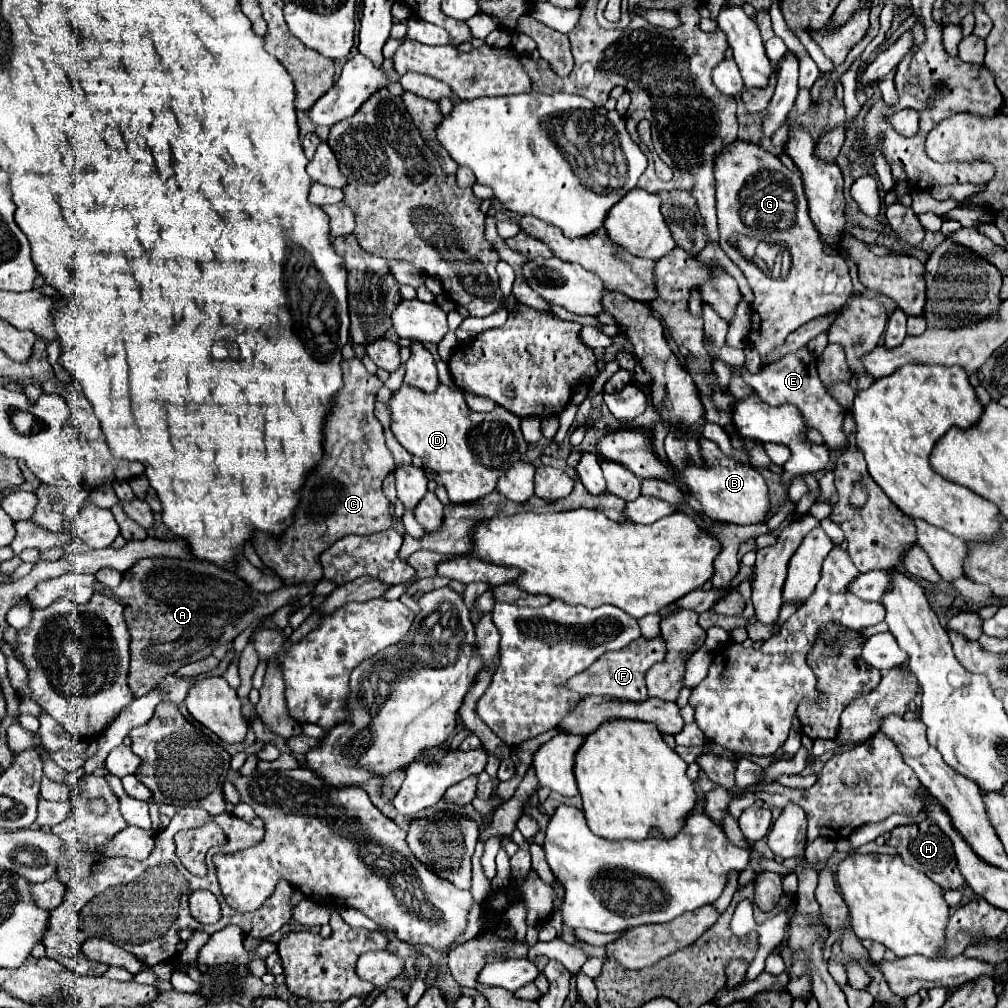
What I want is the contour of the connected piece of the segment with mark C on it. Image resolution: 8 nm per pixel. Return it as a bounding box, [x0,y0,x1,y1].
[253,357,395,585]

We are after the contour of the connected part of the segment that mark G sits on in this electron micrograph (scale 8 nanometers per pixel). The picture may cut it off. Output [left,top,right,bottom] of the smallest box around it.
[715,139,851,353]

